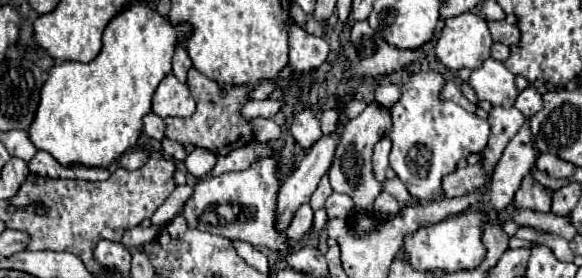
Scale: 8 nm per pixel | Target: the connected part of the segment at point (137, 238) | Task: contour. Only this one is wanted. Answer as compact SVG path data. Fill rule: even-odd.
M151 225L149 229L143 229L143 227L133 227L133 229L129 229L129 231L123 235L121 243L123 243L127 249L141 247L141 245L145 245L145 243L153 241L153 239L157 237L157 233L159 233L159 227L157 227L157 225Z

